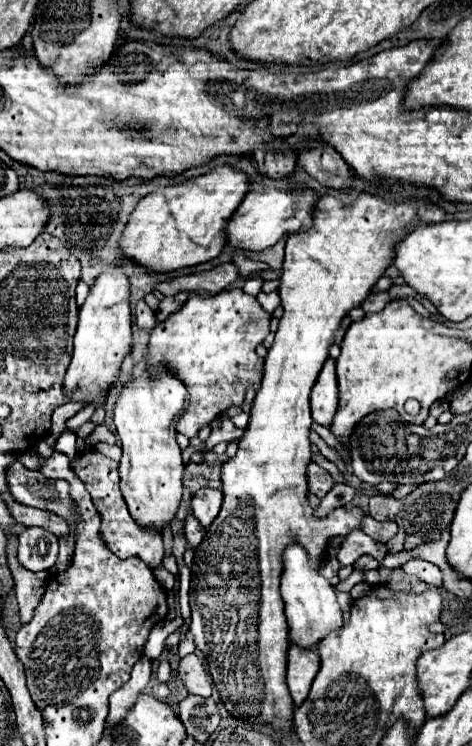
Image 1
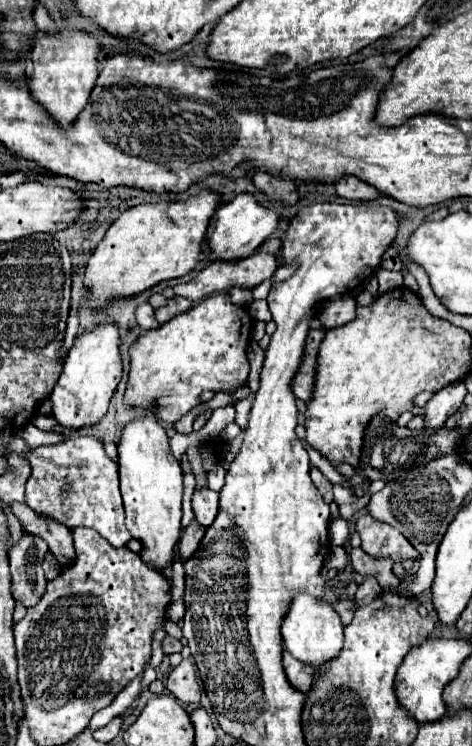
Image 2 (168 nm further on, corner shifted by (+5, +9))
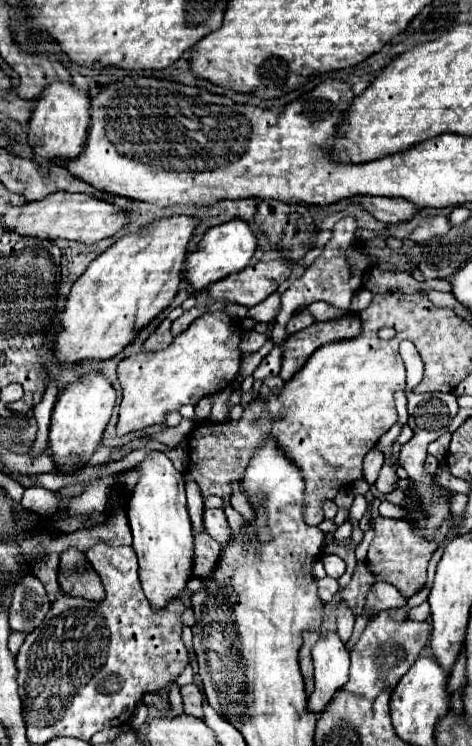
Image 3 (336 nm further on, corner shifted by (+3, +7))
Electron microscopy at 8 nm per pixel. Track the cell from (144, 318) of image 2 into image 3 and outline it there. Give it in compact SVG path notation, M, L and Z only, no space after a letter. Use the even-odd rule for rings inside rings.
M166 318L154 332L152 332L152 336L144 342L144 350L148 350L148 352L158 352L158 350L162 350L164 346L170 346L170 340L174 340L174 336L172 336L172 332L170 332L170 320Z

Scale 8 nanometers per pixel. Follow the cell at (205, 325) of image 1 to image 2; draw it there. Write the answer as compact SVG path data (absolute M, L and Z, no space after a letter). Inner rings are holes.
M218 292L204 298L200 304L192 306L190 312L174 316L166 324L144 332L132 346L130 346L130 376L126 388L126 404L136 408L146 408L148 402L156 400L158 416L162 422L178 422L186 416L192 408L200 404L200 394L206 390L226 392L232 394L238 386L246 384L248 378L248 358L246 348L250 342L252 322L246 308L232 304L228 292Z

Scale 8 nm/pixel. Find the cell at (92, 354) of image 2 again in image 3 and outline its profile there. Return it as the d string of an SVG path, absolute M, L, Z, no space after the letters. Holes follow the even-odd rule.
M90 374L80 382L68 386L60 394L52 410L52 424L48 436L48 450L50 450L48 454L52 456L56 474L70 476L88 466L88 460L96 452L102 440L102 432L112 416L114 402L116 402L116 392L102 374Z

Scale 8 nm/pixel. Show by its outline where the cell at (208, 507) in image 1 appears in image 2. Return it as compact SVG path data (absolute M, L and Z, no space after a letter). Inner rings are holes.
M210 488L196 490L192 496L192 510L194 510L196 520L202 526L212 524L212 520L216 518L216 512L218 512L218 492L214 492Z

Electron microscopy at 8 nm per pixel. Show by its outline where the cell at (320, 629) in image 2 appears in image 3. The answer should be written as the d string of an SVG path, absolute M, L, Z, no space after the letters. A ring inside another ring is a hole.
M326 632L312 648L314 660L314 692L308 696L308 708L322 714L334 694L348 682L350 656L338 634Z

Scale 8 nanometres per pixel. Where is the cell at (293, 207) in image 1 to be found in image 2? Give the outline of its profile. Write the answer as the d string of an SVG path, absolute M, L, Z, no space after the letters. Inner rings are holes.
M242 192L236 194L234 200L230 200L228 204L218 206L214 214L214 230L210 224L206 240L216 260L240 260L254 254L254 250L278 228L278 222L280 222L280 214L276 212L276 208L266 208L254 198L254 194Z

